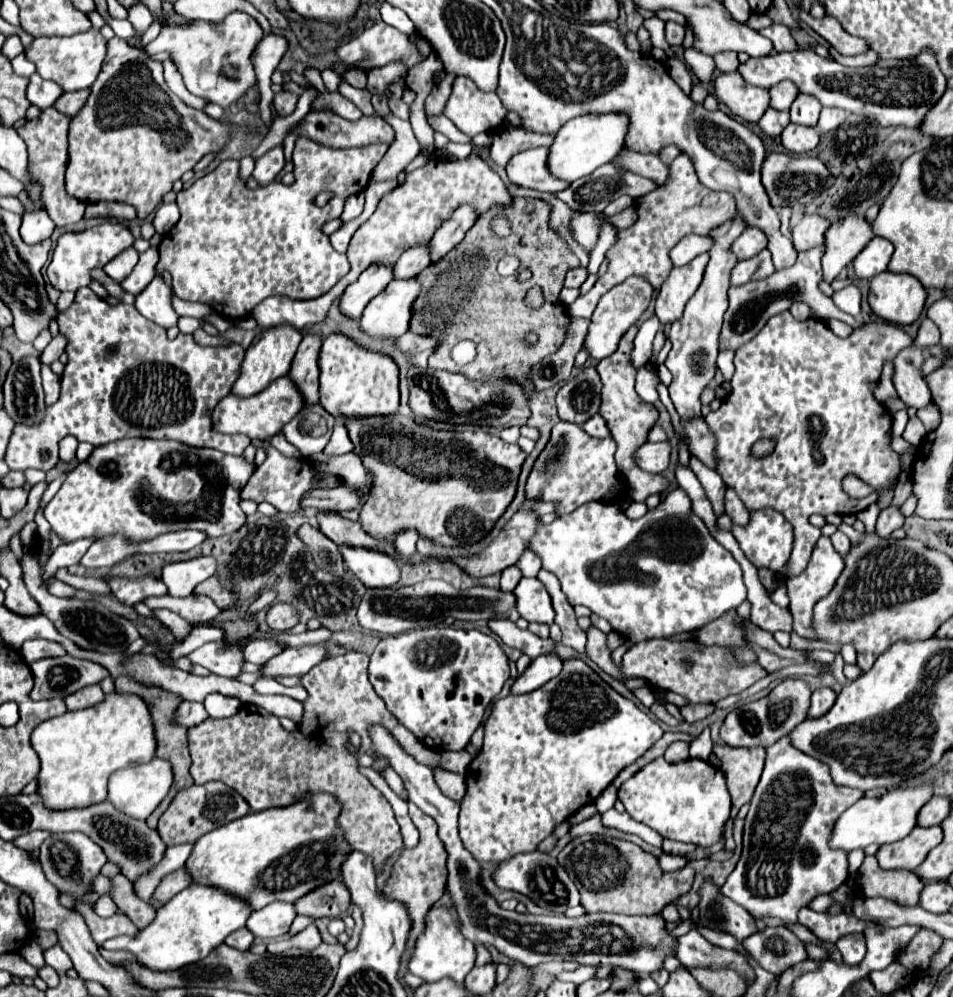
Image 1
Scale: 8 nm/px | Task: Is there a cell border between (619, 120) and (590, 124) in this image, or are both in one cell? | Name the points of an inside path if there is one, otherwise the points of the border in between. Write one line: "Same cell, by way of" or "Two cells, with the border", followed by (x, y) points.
Same cell, by way of (605, 126)

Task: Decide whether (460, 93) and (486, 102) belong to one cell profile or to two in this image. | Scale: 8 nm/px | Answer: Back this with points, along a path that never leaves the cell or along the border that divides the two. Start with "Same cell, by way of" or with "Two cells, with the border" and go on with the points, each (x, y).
Same cell, by way of (472, 102)

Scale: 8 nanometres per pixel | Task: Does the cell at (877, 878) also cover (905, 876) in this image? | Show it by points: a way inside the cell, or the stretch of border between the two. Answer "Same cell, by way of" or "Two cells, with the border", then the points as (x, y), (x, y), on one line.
Same cell, by way of (891, 880)

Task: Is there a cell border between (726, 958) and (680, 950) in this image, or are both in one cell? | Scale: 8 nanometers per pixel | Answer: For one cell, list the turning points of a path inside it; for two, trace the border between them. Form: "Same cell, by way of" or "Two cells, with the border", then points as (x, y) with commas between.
Same cell, by way of (700, 957)

